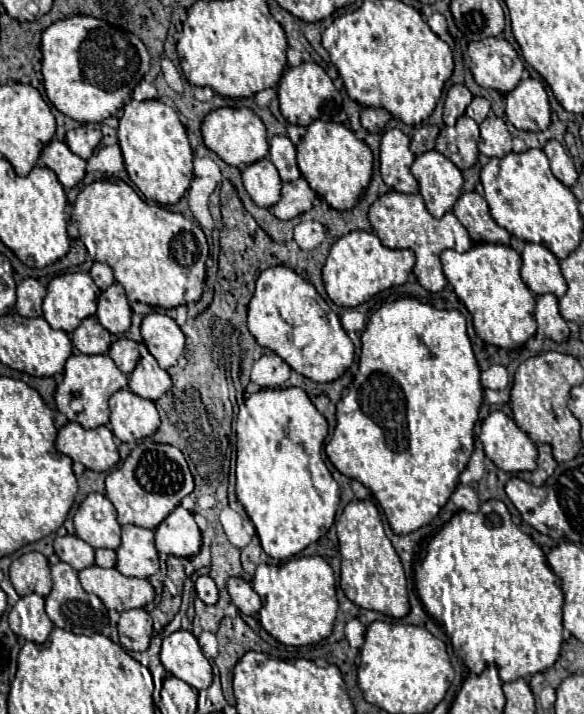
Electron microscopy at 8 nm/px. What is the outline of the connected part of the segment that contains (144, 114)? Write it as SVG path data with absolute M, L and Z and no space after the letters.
M132 99L124 107L124 115L118 127L118 139L120 139L126 171L132 183L140 189L140 193L146 199L156 201L160 205L178 203L178 199L188 191L190 181L194 177L192 171L194 153L188 143L186 129L180 123L178 111L160 99L152 99L152 101Z

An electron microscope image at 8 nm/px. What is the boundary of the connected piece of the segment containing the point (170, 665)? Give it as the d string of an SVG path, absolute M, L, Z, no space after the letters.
M176 631L162 641L162 665L186 681L190 687L202 691L212 685L212 667L204 657L196 637L190 631Z

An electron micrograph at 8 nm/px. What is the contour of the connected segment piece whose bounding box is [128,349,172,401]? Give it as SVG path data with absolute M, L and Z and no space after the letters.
M148 349L140 351L140 355L142 355L142 359L138 361L136 369L128 377L130 379L130 391L144 397L144 399L158 401L172 387L170 375L164 369L160 369L160 365L148 353Z

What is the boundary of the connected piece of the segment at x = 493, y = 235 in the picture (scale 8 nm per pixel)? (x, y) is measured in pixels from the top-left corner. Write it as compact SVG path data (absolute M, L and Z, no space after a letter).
M476 191L460 195L454 205L454 215L466 227L474 243L510 243L510 233L492 219L486 199Z

